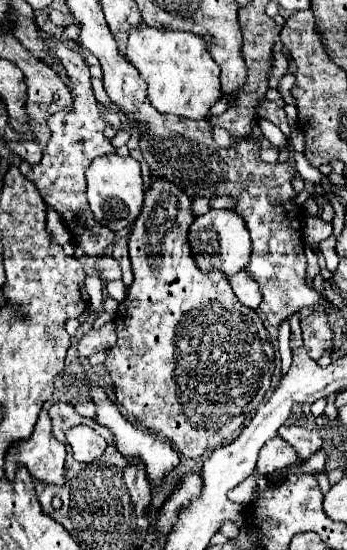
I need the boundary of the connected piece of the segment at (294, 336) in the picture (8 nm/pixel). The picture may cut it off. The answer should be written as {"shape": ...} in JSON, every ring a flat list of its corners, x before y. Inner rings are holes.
{"shape":[[297,312,297,313,294,313,289,318,289,324,291,329,291,336,290,336,291,349,296,349,297,347,303,345,299,317,300,317,300,313]]}

